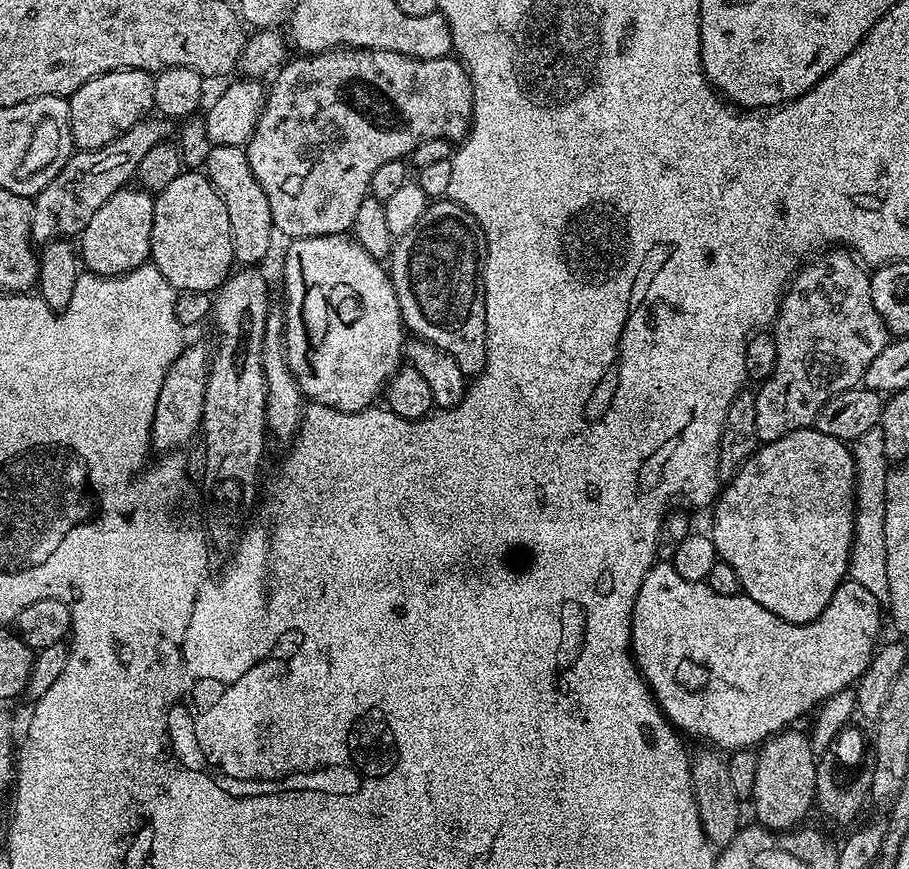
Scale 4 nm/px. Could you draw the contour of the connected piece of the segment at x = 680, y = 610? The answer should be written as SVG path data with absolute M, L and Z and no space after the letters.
M657 562L652 569L642 578L642 586L636 595L634 610L632 611L632 656L636 659L636 666L644 676L648 684L648 689L652 691L652 697L662 711L664 716L671 722L673 728L685 737L697 736L700 740L705 740L705 745L716 750L752 750L764 743L772 736L777 736L779 732L791 729L792 724L799 716L804 716L813 709L838 694L844 689L851 689L859 681L860 677L871 664L872 656L877 652L877 647L881 643L880 638L880 609L882 603L878 598L862 586L859 582L854 582L851 578L845 579L844 583L838 586L838 590L830 598L830 602L823 611L823 615L814 618L810 624L791 624L778 614L766 610L766 606L758 606L750 597L743 594L737 596L727 596L718 594L712 590L710 585L699 580L698 582L686 582L678 570L670 562Z

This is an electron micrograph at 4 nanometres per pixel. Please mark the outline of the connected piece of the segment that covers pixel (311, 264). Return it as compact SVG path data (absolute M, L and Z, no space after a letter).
M351 235L339 236L302 236L291 241L292 244L284 252L284 349L290 370L298 382L300 391L310 394L311 403L330 406L334 410L343 412L360 412L363 408L373 407L377 403L376 395L385 391L386 385L396 375L402 366L402 353L406 343L406 329L404 319L398 306L396 291L392 285L392 277L386 271L385 265L375 260Z

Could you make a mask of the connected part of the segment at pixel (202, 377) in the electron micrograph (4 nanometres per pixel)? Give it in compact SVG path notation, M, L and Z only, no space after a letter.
M189 343L181 352L170 370L164 376L164 381L158 394L158 402L154 418L152 419L151 447L160 451L160 454L172 454L183 444L188 444L192 439L197 439L201 431L200 423L204 414L206 402L206 384L208 382L208 369L210 367L209 349L204 349L200 344Z

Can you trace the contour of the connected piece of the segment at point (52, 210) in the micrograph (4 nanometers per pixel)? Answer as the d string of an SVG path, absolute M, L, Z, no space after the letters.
M145 118L126 130L114 142L101 148L73 151L72 157L58 170L58 178L46 186L32 200L32 239L37 245L49 244L51 240L79 237L86 222L94 218L106 198L125 187L135 177L146 150L165 143L169 125L163 119Z

